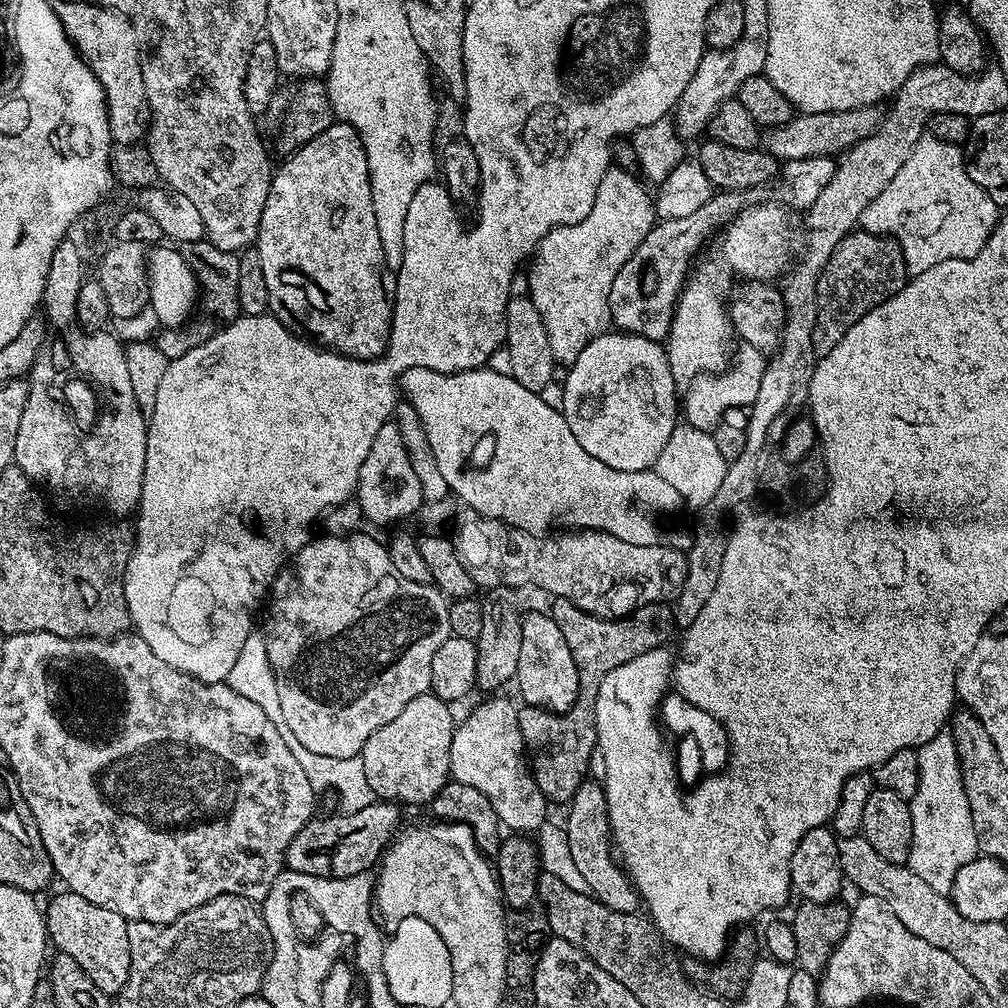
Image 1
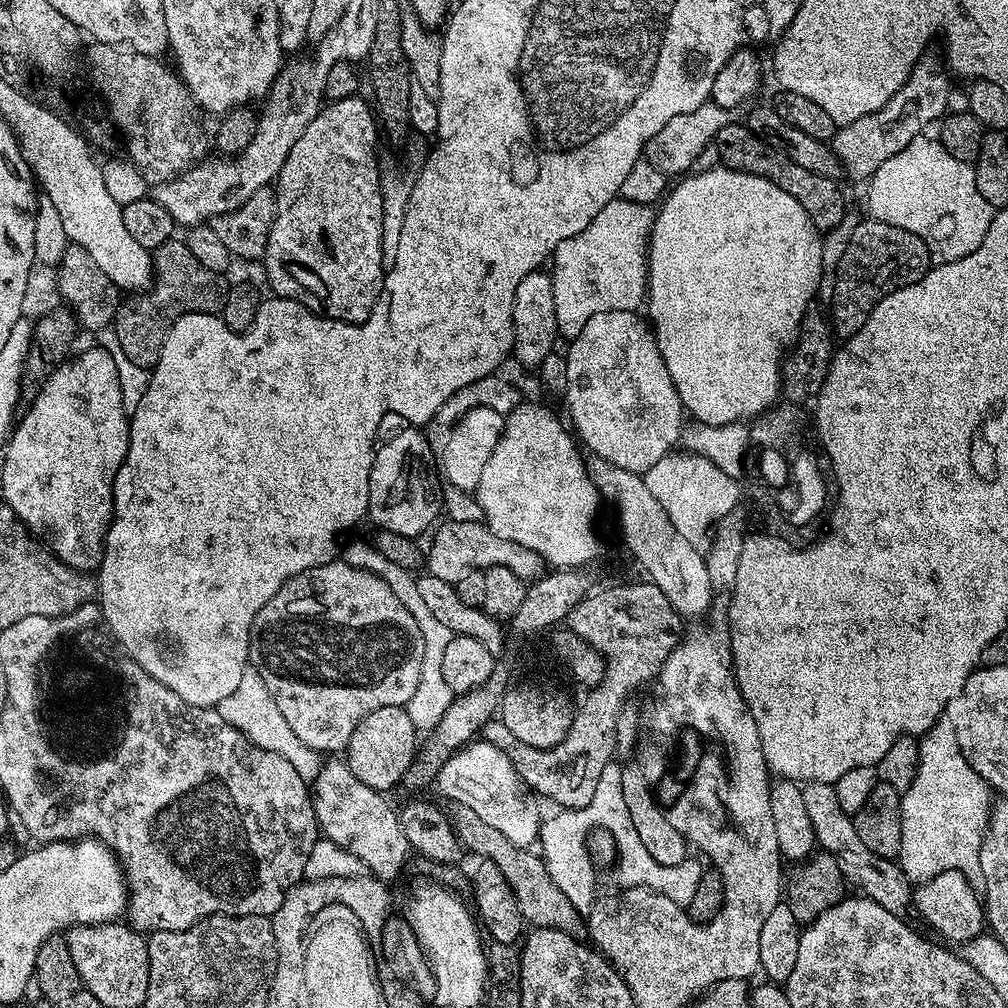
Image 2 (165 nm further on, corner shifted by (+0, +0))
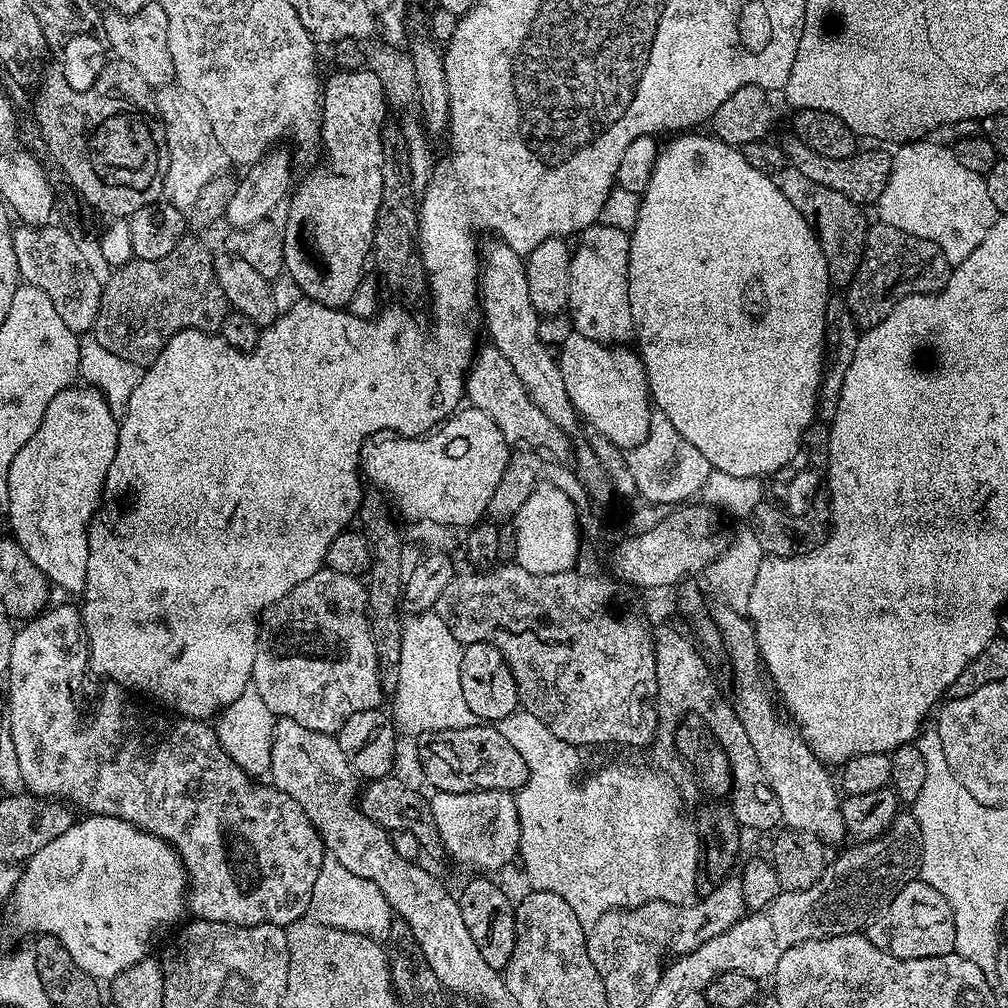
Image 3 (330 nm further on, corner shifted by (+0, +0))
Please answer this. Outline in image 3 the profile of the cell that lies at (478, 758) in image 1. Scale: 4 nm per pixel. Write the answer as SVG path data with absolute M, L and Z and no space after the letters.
M481 790L478 792L437 792L433 791L430 796L430 807L432 810L432 817L436 822L436 829L440 834L440 843L442 845L443 851L449 852L454 859L460 864L473 864L476 868L481 868L481 873L492 874L495 868L500 868L503 864L508 864L511 860L515 861L517 859L518 853L520 851L520 818L518 810L516 809L516 797L511 791L508 790Z

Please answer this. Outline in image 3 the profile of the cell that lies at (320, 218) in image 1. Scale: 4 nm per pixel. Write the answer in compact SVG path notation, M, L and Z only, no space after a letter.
M365 66L358 70L350 70L349 72L333 71L333 76L323 81L322 84L322 107L320 110L320 139L319 143L324 144L324 169L321 172L314 172L306 177L300 185L295 185L294 191L291 193L290 199L287 201L288 221L283 221L282 231L284 233L284 272L292 275L292 280L301 288L303 295L310 300L317 300L319 304L326 305L327 308L343 309L348 306L354 294L360 288L361 280L365 279L364 263L369 263L370 253L372 252L372 239L374 238L374 226L376 225L376 215L378 214L378 206L382 202L382 164L383 152L382 142L380 141L380 131L385 123L384 115L390 111L390 105L387 97L384 96L384 90L381 79L378 75L371 72Z

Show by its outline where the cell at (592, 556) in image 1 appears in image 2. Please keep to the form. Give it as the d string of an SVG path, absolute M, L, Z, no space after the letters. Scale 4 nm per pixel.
M445 519L431 536L428 548L426 544L426 572L434 578L455 582L466 578L469 570L506 566L506 570L514 570L520 580L531 582L546 572L544 561L534 550L526 550L526 546L518 546L518 542L498 538L498 534L491 532L483 522L454 522Z

